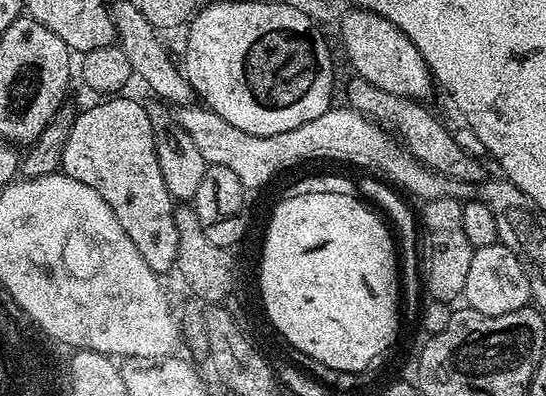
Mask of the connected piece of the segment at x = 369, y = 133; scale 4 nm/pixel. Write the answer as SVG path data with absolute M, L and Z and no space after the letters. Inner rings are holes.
M183 106L178 109L177 119L185 134L193 138L197 150L201 150L201 158L208 165L216 164L225 166L225 170L233 170L233 174L241 178L244 189L247 190L265 187L278 172L295 168L306 160L340 160L343 164L356 164L359 168L365 168L361 170L368 173L382 174L404 193L412 192L415 196L423 196L424 201L436 200L442 196L463 198L468 195L466 183L431 171L426 165L419 163L387 128L350 106L329 107L325 114L321 114L321 118L313 118L313 122L305 122L293 130L268 136L245 134L245 130L237 130L237 126L225 122L225 118L221 118L221 114L217 114L212 108L195 107Z

